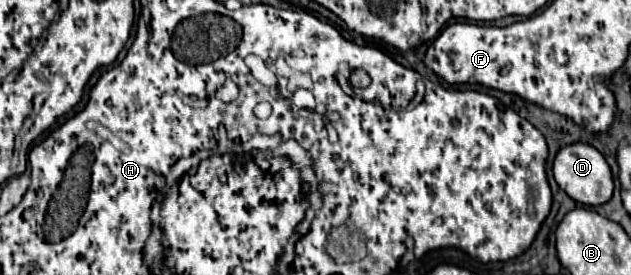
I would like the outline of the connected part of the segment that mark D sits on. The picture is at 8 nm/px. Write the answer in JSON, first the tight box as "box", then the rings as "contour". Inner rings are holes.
{"box":[552,143,614,205],"contour":[[[574,143],[574,145],[566,145],[562,147],[552,163],[552,173],[554,179],[558,183],[560,189],[564,189],[574,201],[582,203],[582,205],[602,205],[612,197],[614,191],[614,181],[612,181],[612,173],[608,163],[604,161],[604,157],[600,155],[598,149],[594,149],[592,145],[586,143]]]}

